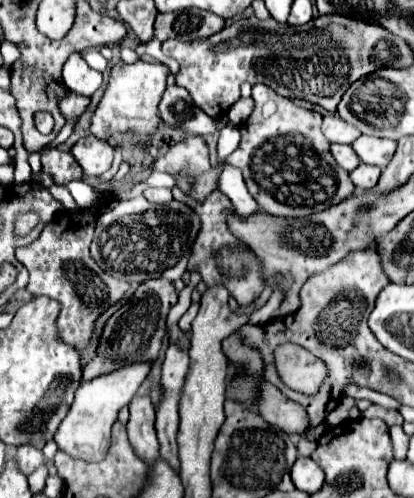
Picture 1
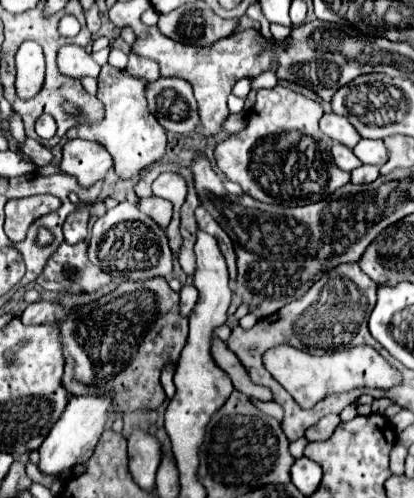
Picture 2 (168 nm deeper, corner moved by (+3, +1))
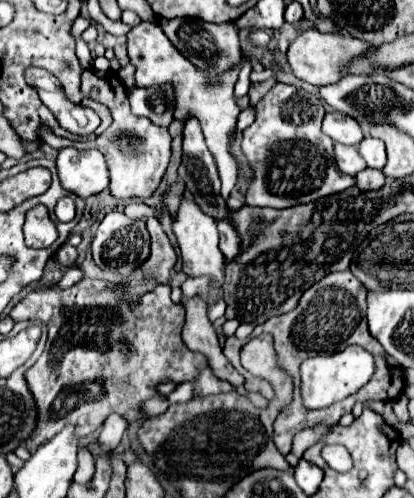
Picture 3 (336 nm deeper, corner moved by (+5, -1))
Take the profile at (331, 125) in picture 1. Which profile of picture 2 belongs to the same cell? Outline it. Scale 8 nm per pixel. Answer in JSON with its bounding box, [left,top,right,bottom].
[319,112,361,148]

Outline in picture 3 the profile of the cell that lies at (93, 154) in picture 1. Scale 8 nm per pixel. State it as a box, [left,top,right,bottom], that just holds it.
[57,148,109,198]

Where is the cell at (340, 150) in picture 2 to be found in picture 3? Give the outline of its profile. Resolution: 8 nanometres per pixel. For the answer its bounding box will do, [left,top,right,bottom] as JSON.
[335,144,367,176]

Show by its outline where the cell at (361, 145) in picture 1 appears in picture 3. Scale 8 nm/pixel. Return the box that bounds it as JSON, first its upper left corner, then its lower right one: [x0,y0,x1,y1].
[357,136,387,168]

